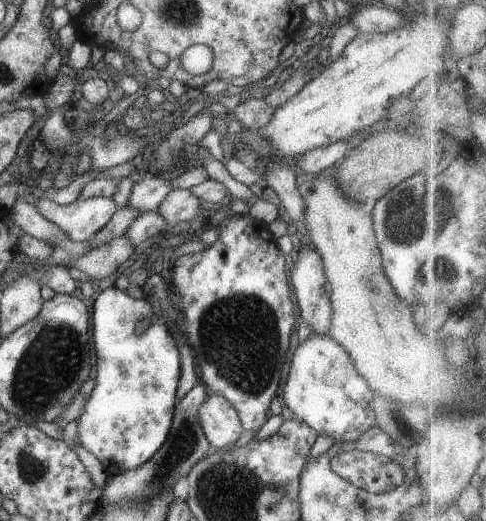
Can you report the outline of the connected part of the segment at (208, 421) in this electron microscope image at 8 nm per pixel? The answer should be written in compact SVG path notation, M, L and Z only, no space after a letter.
M209 393L209 395L205 397L203 404L199 407L198 415L201 430L211 443L212 450L224 451L225 449L229 449L241 438L241 434L245 431L235 408L220 394Z

